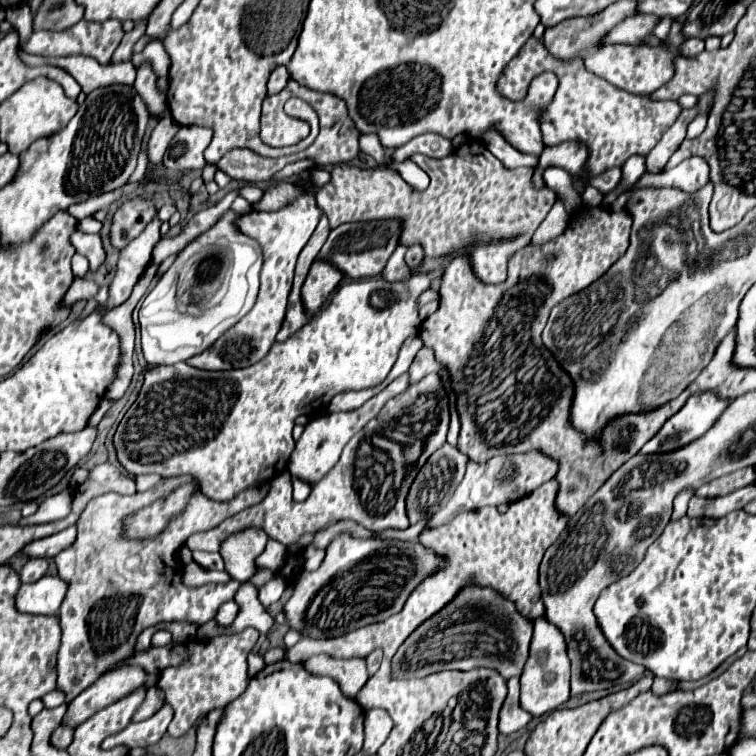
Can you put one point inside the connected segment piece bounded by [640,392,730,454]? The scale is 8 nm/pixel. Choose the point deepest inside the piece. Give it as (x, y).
(700, 412)

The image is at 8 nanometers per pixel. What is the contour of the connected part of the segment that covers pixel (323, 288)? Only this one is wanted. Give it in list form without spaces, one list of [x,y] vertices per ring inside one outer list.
[[[314,262],[302,286],[302,304],[306,314],[316,314],[344,276],[328,262]]]

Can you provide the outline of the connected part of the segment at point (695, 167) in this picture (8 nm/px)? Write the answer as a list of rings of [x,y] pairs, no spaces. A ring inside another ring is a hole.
[[[692,156],[668,172],[660,172],[660,174],[644,172],[644,176],[634,186],[636,188],[670,186],[670,188],[680,188],[684,192],[696,192],[708,184],[708,172],[710,172],[708,162],[700,156]]]

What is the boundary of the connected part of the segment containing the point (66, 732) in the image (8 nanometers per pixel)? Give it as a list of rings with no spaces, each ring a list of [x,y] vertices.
[[[60,726],[60,728],[54,732],[54,736],[51,736],[50,742],[58,748],[66,748],[71,744],[73,734],[74,729],[66,728],[66,726]]]

